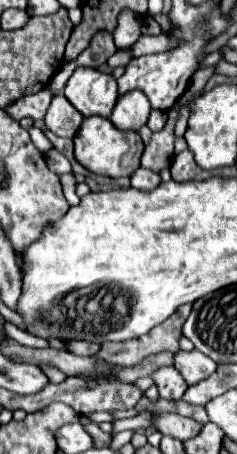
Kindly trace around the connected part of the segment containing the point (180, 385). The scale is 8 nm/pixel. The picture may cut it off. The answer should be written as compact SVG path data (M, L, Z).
M163 366L157 368L151 374L159 396L161 398L171 398L171 400L179 400L183 396L183 392L187 390L187 382L183 380L183 376L179 376L179 372L173 366Z

